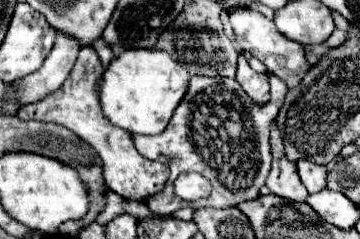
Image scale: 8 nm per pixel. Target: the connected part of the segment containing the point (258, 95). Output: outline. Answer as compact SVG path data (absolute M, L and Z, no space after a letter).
M240 54L240 60L238 60L236 80L242 86L242 90L254 100L254 104L268 104L268 98L270 98L268 76L256 74L242 54Z

